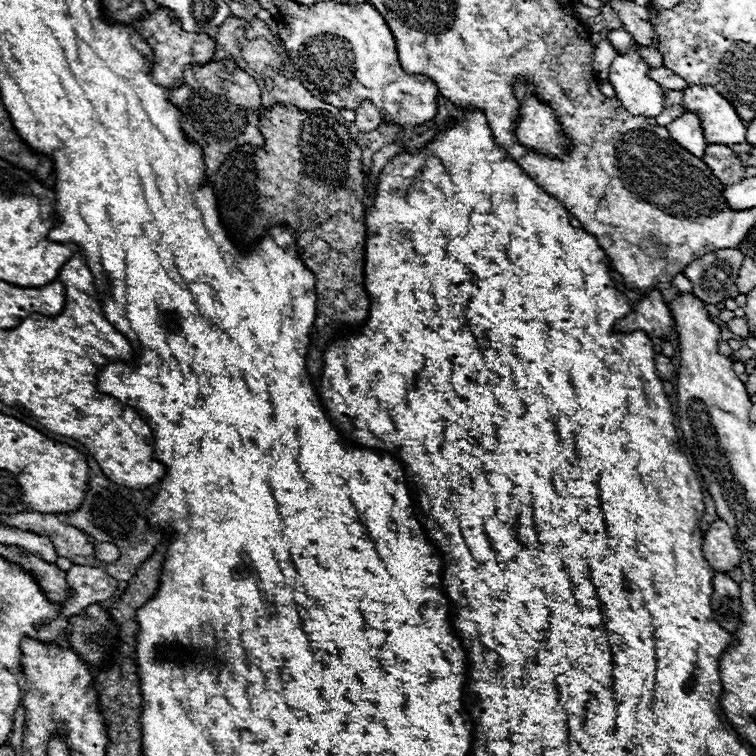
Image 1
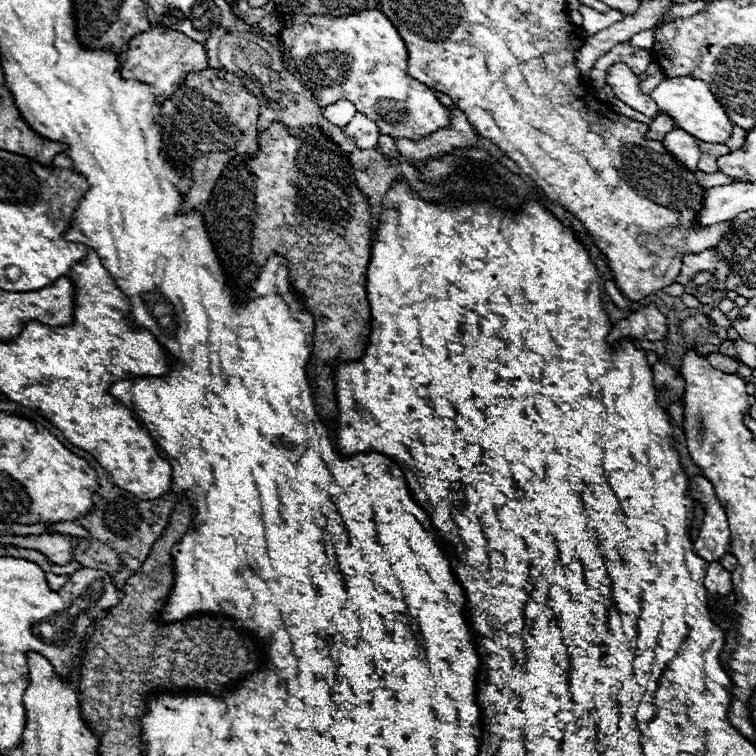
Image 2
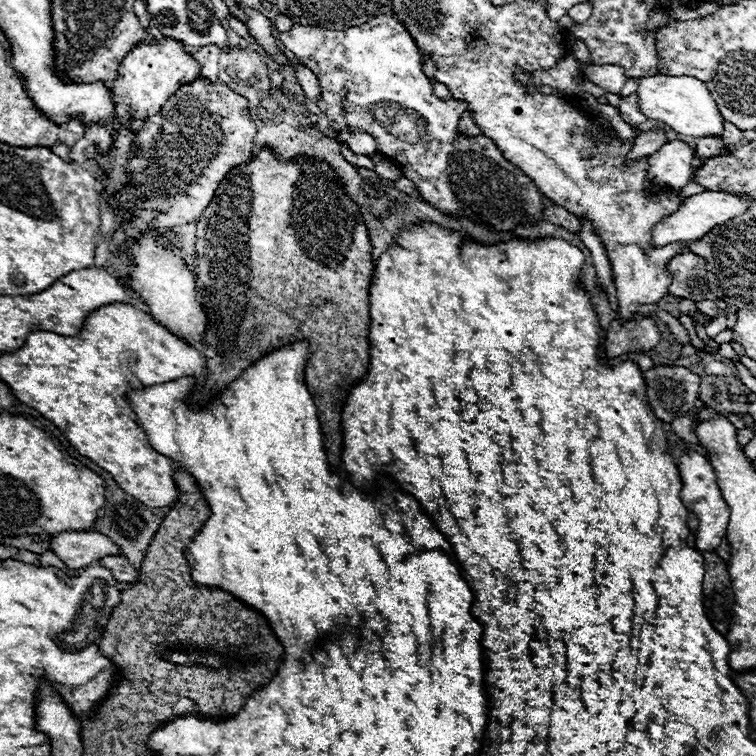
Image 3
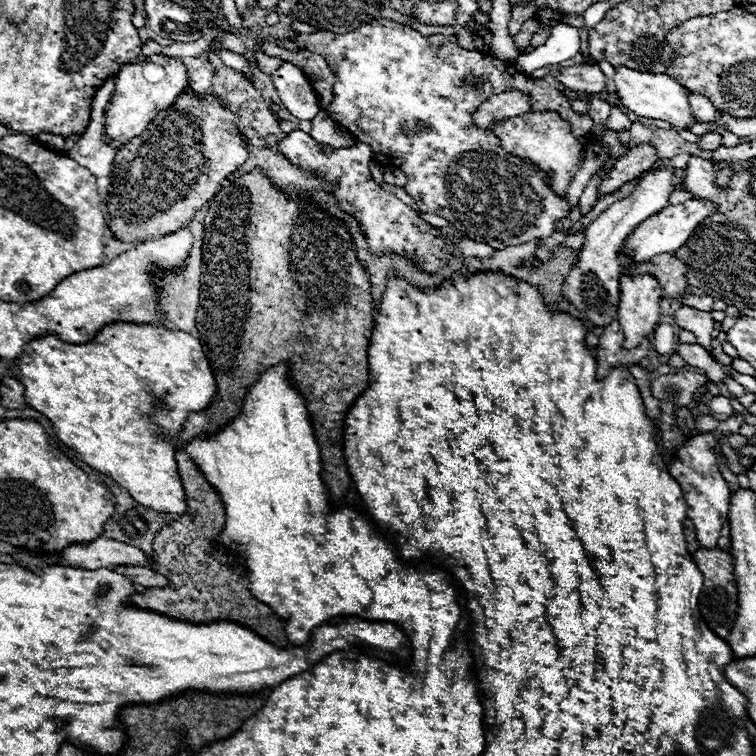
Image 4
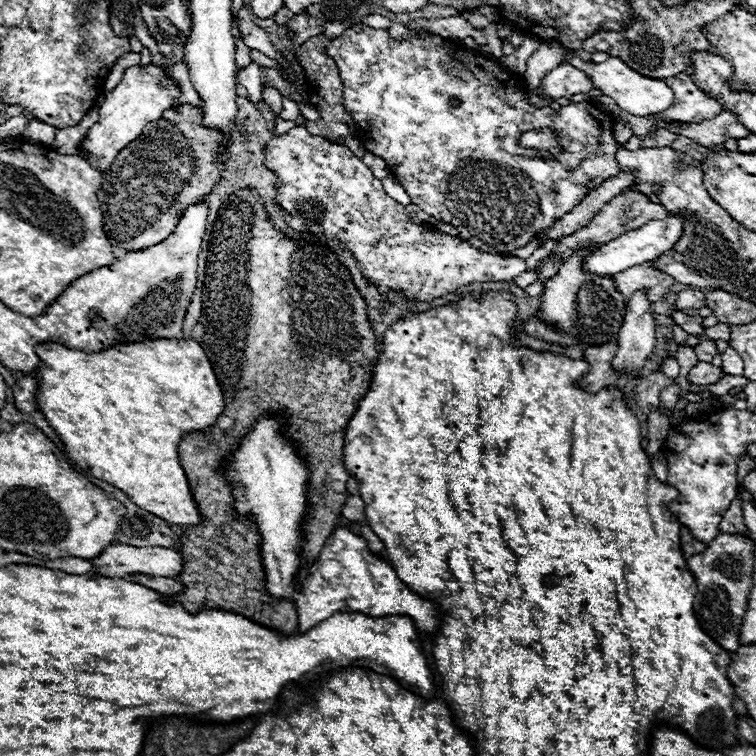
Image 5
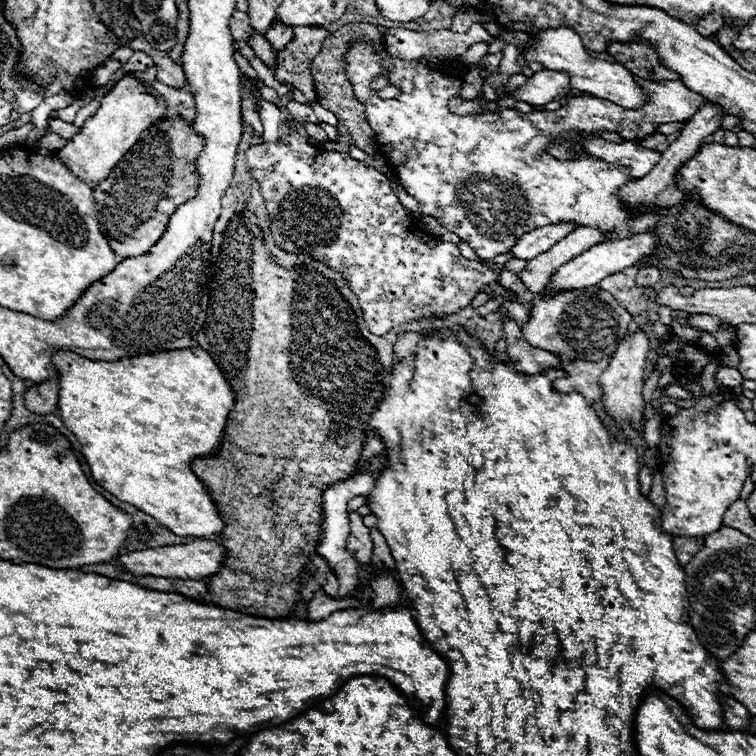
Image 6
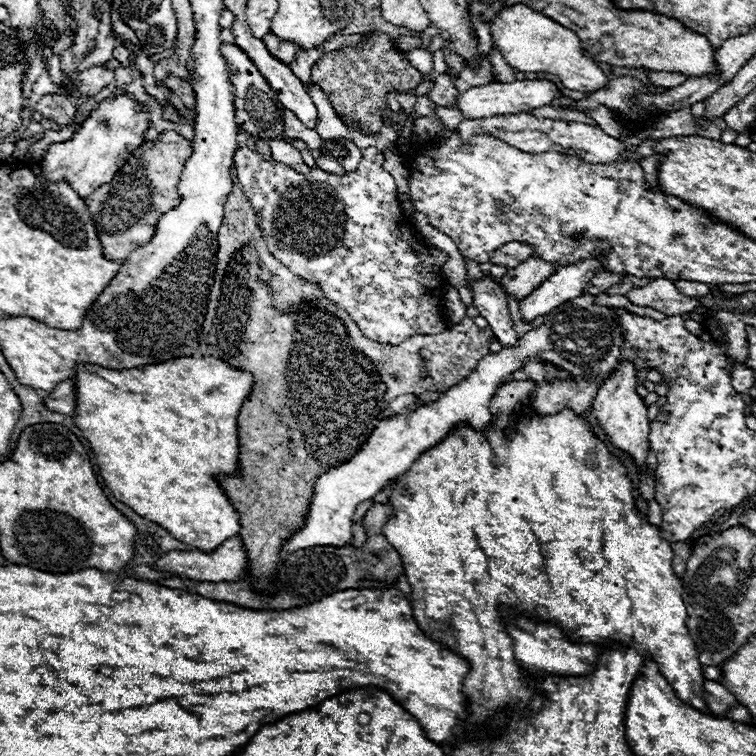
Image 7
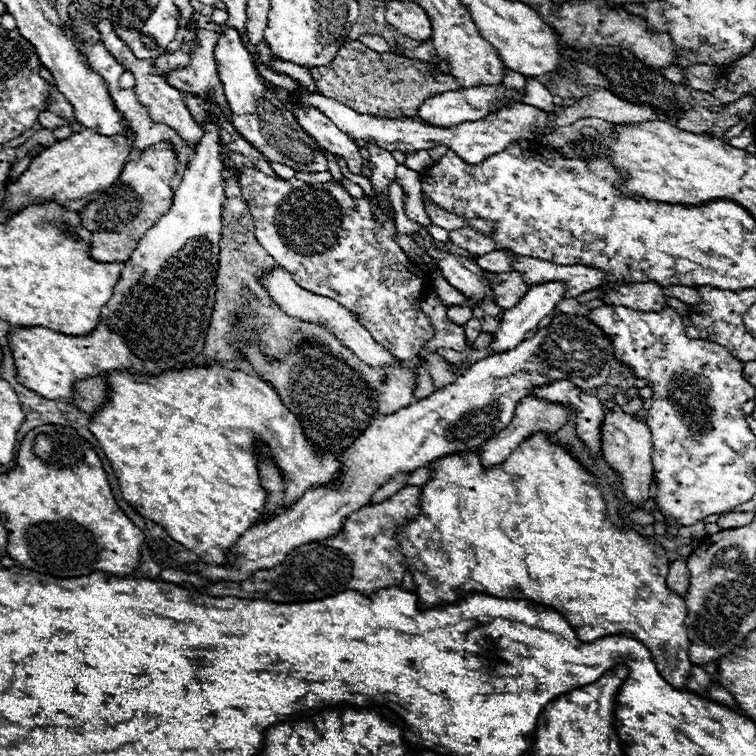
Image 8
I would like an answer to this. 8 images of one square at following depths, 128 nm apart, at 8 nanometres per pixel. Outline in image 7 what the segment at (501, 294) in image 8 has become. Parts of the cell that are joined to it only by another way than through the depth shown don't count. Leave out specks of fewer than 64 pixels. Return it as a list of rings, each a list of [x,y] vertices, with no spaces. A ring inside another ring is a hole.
[[[532,256],[532,260],[524,260],[524,264],[518,264],[516,268],[508,270],[506,276],[502,276],[504,290],[518,298],[526,298],[532,290],[536,290],[546,278],[550,278],[556,272],[556,262],[546,262],[538,256]]]

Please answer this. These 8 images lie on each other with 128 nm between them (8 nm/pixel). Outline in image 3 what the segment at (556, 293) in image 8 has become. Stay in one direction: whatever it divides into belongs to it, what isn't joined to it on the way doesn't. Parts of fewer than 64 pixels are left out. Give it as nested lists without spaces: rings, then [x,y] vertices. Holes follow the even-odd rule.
[[[700,192],[694,194],[690,198],[684,200],[684,204],[680,206],[678,212],[674,212],[672,216],[668,216],[668,220],[662,220],[652,236],[652,244],[656,246],[664,246],[664,244],[672,244],[672,242],[692,242],[702,238],[706,232],[710,232],[712,228],[724,224],[726,220],[730,220],[732,216],[740,216],[750,208],[750,198],[744,198],[742,194],[732,194],[732,192]]]

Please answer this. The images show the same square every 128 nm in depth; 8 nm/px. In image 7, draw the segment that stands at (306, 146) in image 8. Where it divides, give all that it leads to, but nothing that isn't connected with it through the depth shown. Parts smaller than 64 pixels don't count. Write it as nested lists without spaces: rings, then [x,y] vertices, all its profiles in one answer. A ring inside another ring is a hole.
[[[224,44],[224,58],[228,58],[228,76],[232,76],[232,84],[236,84],[236,120],[240,120],[240,128],[250,136],[258,136],[264,140],[282,138],[280,132],[284,128],[282,120],[282,104],[276,94],[270,90],[270,84],[254,66],[254,62],[234,44]]]

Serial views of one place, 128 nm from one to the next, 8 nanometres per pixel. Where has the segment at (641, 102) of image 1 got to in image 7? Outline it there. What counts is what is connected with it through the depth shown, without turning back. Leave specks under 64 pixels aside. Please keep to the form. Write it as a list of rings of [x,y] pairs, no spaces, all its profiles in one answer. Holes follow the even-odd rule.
[[[516,80],[512,84],[490,82],[486,86],[474,86],[462,94],[458,94],[456,106],[462,110],[464,118],[476,120],[476,118],[488,118],[494,114],[510,114],[510,112],[522,112],[522,110],[530,110],[530,108],[548,106],[558,96],[560,96],[560,86],[552,80]]]

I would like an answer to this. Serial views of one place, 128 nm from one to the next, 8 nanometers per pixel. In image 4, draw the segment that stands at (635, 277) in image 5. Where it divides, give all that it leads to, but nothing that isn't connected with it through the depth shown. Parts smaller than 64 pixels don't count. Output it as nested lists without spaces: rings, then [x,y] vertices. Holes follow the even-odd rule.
[[[674,254],[654,256],[646,264],[634,268],[634,274],[644,274],[644,272],[652,272],[660,280],[660,284],[664,284],[662,298],[680,298],[690,290],[684,262],[678,260]]]

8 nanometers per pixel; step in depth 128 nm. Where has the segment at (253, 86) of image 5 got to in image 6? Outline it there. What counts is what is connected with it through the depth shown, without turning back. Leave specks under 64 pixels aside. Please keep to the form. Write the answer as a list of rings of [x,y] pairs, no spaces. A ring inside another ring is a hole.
[[[260,100],[260,120],[264,126],[264,140],[268,140],[268,138],[278,140],[280,138],[280,134],[278,134],[280,110],[274,104],[270,104],[268,100]]]

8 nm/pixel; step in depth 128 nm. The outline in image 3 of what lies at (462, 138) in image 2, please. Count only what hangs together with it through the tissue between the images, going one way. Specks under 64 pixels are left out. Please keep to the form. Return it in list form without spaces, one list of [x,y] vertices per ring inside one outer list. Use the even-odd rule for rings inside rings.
[[[464,112],[464,116],[460,118],[458,134],[460,134],[460,136],[478,136],[478,134],[480,134],[480,128],[478,128],[478,126],[476,126],[476,122],[472,120],[470,112]]]

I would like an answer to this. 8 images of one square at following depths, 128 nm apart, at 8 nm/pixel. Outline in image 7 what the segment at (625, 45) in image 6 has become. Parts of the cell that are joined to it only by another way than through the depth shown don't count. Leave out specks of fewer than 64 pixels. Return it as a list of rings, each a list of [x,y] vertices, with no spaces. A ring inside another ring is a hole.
[[[644,70],[648,80],[652,84],[660,84],[664,88],[674,88],[674,86],[680,86],[686,82],[686,76],[684,74],[672,74],[672,72],[652,72],[652,70]]]

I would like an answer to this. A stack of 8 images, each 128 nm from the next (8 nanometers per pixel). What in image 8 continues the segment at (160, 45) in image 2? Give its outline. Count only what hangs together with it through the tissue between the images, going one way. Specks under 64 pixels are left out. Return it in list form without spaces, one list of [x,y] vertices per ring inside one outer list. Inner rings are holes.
[[[84,128],[82,132],[72,134],[66,140],[58,140],[56,144],[42,150],[16,182],[8,184],[4,208],[8,212],[16,212],[30,202],[56,200],[66,208],[78,212],[90,200],[94,200],[86,196],[104,192],[112,186],[112,182],[116,182],[132,152],[132,140],[134,138],[128,136],[96,136],[92,128]]]

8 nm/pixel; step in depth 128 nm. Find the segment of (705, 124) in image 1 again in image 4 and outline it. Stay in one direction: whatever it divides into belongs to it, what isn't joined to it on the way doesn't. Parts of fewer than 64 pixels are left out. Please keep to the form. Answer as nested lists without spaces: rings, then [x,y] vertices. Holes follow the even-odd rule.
[[[620,66],[614,72],[614,84],[616,84],[616,92],[618,92],[622,106],[626,106],[628,110],[632,110],[634,114],[638,114],[642,118],[664,120],[680,130],[690,130],[690,126],[696,122],[696,116],[692,114],[690,104],[688,104],[688,90],[666,74],[634,72],[630,68]]]

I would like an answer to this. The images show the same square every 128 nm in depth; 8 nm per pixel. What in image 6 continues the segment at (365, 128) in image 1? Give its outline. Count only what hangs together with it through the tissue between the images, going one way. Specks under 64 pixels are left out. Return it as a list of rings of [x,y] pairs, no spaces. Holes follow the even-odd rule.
[[[290,132],[278,142],[262,142],[248,148],[246,162],[262,186],[274,240],[288,252],[306,252],[338,268],[358,296],[368,330],[376,336],[390,332],[402,322],[434,314],[442,316],[442,312],[456,312],[470,304],[484,286],[500,280],[502,270],[492,270],[478,260],[468,260],[460,254],[456,244],[436,240],[414,230],[406,208],[390,188],[390,180],[372,166],[354,160],[348,152],[326,152],[310,138]]]

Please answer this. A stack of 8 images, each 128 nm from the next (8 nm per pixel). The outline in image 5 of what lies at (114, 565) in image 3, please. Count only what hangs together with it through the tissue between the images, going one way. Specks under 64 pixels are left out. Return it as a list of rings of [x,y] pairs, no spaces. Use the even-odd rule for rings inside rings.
[[[132,574],[130,576],[132,582],[138,582],[158,594],[172,594],[172,592],[180,592],[180,588],[184,588],[180,582],[176,582],[174,578],[162,578],[162,576],[148,576],[148,574]]]

